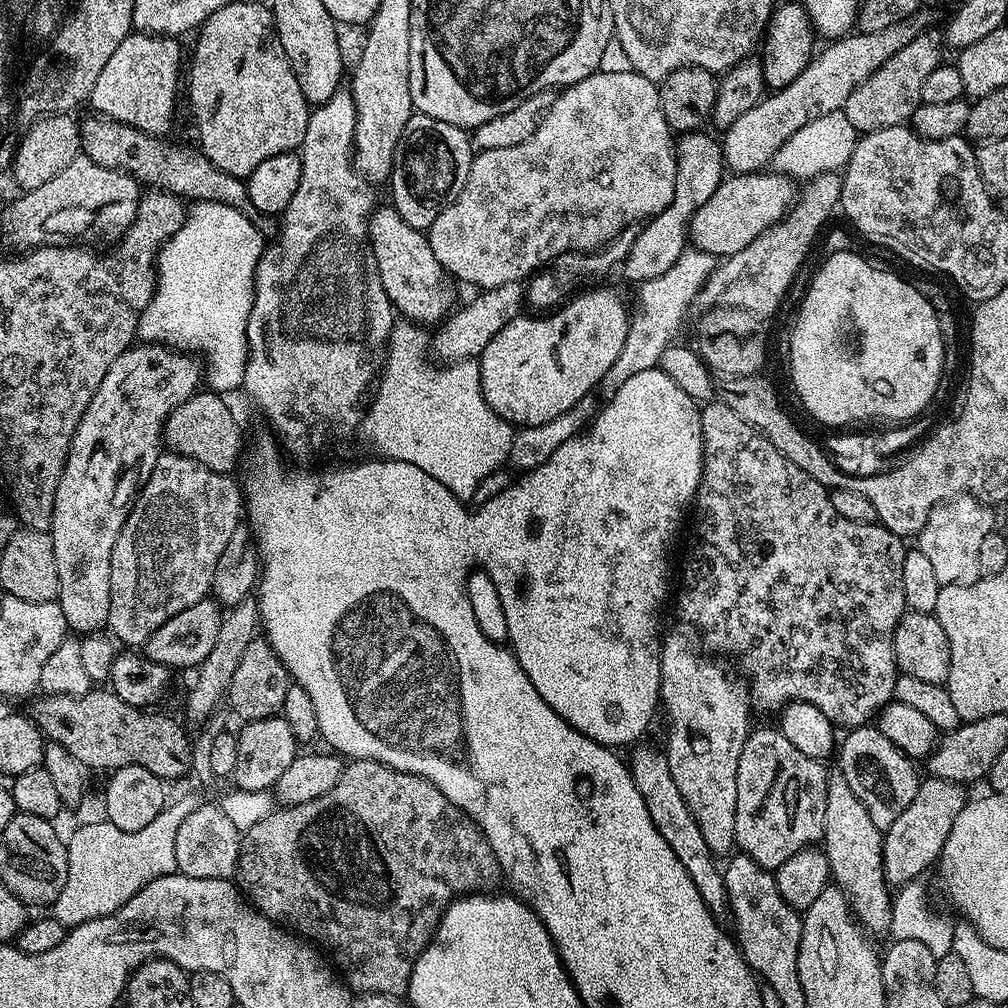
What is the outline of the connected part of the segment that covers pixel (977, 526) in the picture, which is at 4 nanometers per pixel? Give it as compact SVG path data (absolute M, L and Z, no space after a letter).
M961 494L937 504L935 510L926 518L926 526L918 534L918 547L931 562L938 582L946 584L973 584L981 580L978 566L980 543L986 534L994 531L993 509L975 496Z

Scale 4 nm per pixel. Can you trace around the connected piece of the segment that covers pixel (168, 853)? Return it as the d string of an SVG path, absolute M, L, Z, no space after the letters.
M180 796L169 803L154 818L154 822L142 826L142 830L127 832L118 830L106 818L93 824L84 824L71 837L67 837L68 873L66 886L51 905L51 915L59 924L75 926L90 922L94 918L108 916L118 911L138 890L154 882L159 876L171 876L176 872L174 841L178 838L178 826L186 814L190 814L198 803L197 797Z

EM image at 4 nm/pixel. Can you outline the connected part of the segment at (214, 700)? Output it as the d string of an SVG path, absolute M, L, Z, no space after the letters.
M252 598L238 602L238 606L227 609L221 615L218 639L214 641L210 654L206 654L204 661L195 669L196 681L193 682L192 689L188 692L188 701L184 704L190 719L204 720L219 704L222 704L228 695L230 678L234 678L234 670L238 662L242 662L242 654L246 651L246 646L250 646L250 642L257 639L260 625L258 604Z

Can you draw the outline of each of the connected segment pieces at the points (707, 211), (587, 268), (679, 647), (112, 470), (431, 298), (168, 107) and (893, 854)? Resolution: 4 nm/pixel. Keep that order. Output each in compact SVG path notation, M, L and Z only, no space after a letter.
M768 171L725 175L710 200L705 205L698 206L697 212L692 216L691 247L700 248L718 258L727 258L746 250L746 246L750 246L754 238L784 219L789 208L796 203L798 184L783 172Z
M635 227L624 228L614 239L599 250L563 252L561 256L556 256L553 260L548 261L543 268L527 277L524 290L527 307L532 310L555 310L561 307L573 294L579 293L585 286L596 282L591 282L591 280L598 279L603 272L610 271L615 264L616 267L623 265L627 255L630 254L631 246L634 245L637 233Z
M683 627L674 629L669 636L667 633L660 646L660 698L663 715L664 712L668 715L666 755L670 774L674 774L678 790L682 790L686 806L690 806L690 814L694 814L702 838L706 838L706 846L710 846L713 856L724 858L733 851L736 843L734 814L738 806L738 758L742 758L742 746L750 731L750 692L743 679L735 680L722 665L703 656L700 653L701 637L691 627Z
M140 342L122 354L118 354L118 358L114 358L114 362L110 362L110 370L106 370L106 378L102 378L102 386L98 386L94 398L90 398L90 406L86 406L86 410L74 430L74 438L70 442L66 466L62 470L62 478L58 482L58 490L54 494L54 518L50 529L52 545L54 546L54 566L58 566L58 590L60 591L58 603L62 606L62 614L66 614L66 622L73 633L98 632L107 625L110 614L110 558L114 554L114 542L126 522L129 507L132 501L136 499L141 483L148 479L148 475L152 473L152 467L156 465L156 459L162 455L164 424L168 421L169 414L178 406L182 406L182 402L189 400L198 391L201 384L202 364L195 355L175 348L166 348L163 344Z
M386 204L384 208L377 206L372 209L372 216L368 219L368 245L372 247L383 289L395 311L404 315L401 317L429 326L441 323L451 313L456 304L455 283L434 257L427 235L421 229L410 226L396 208Z
M133 31L106 62L90 97L93 113L116 120L144 132L148 136L163 137L172 128L176 116L176 95L182 92L179 39L171 36L152 36L148 32Z
M937 776L921 779L918 794L914 794L910 806L906 806L906 810L894 818L894 826L884 832L884 873L889 885L909 884L923 877L923 872L939 861L946 838L950 838L950 830L954 830L954 822L970 799L969 793L964 792L967 792L965 785Z

